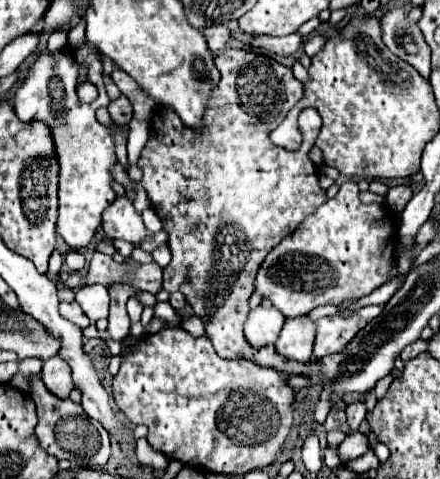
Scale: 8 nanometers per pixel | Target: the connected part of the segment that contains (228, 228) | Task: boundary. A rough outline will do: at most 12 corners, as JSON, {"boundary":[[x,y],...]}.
{"boundary":[[257,52],[215,56],[203,130],[157,108],[137,164],[221,358],[243,336],[263,258],[327,200],[267,134],[303,98]]}

